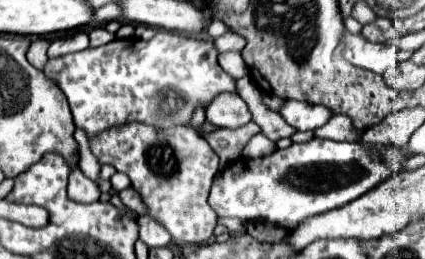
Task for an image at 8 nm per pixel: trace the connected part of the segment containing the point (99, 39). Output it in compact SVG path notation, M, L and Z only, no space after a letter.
M97 27L89 33L91 37L91 47L99 47L99 45L105 45L105 43L111 43L115 39L113 33L109 33L105 27Z

